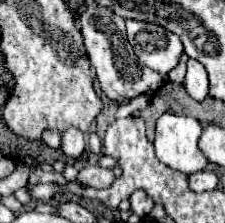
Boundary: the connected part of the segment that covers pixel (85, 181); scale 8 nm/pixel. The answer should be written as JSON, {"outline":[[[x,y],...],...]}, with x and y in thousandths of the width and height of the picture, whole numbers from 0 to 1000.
{"outline":[[[396,740],[351,767],[333,812],[369,839],[413,839],[413,848],[467,848],[511,812],[511,785],[493,758],[458,758],[440,740]]]}

